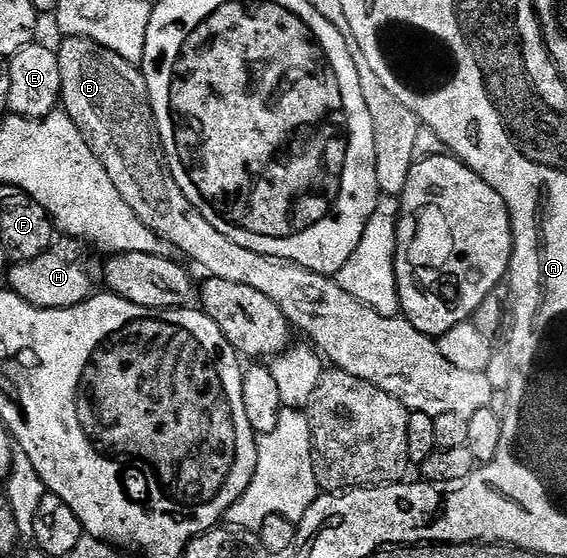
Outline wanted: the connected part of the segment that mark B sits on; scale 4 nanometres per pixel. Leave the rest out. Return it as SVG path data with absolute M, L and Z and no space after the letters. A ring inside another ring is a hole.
M69 36L61 39L62 47L57 47L56 53L58 63L60 64L60 84L62 85L62 97L60 99L61 109L66 113L73 122L80 128L80 132L86 137L86 143L92 148L92 152L100 160L100 164L104 168L104 172L108 172L112 184L116 184L116 192L120 192L120 196L124 200L124 204L128 204L128 208L132 208L132 212L136 212L136 216L150 230L154 231L163 242L169 242L175 251L179 250L182 254L187 254L196 265L212 278L220 280L229 280L232 284L248 284L248 288L256 288L256 292L264 292L264 296L268 296L268 300L272 300L272 304L276 304L276 308L280 308L280 312L284 312L284 316L289 320L291 327L295 331L298 330L302 334L307 334L311 338L313 349L333 369L348 372L348 376L356 376L360 380L364 380L368 384L372 384L376 388L380 388L380 392L388 392L388 396L392 396L396 400L400 400L400 404L404 404L406 409L413 412L419 410L425 414L430 414L434 418L441 414L451 414L452 416L472 417L476 412L487 409L491 405L490 401L496 398L495 390L492 385L488 384L488 377L480 372L464 372L461 368L455 368L454 365L448 364L448 360L444 360L444 356L440 356L440 348L437 341L430 338L424 332L420 332L416 328L412 328L412 324L404 316L395 316L389 318L383 314L377 314L368 304L364 304L360 300L356 300L356 296L352 296L348 292L344 292L344 288L333 277L317 274L308 268L304 268L295 262L289 262L283 258L276 256L264 256L260 252L252 252L248 248L240 248L240 244L232 244L232 240L228 240L228 236L224 236L224 232L220 232L216 228L212 228L212 224L208 224L208 220L204 220L204 216L200 216L200 212L188 200L188 196L184 196L184 192L180 192L180 184L176 184L176 180L170 171L170 165L166 163L166 153L162 147L160 140L160 132L158 125L154 119L154 109L150 103L150 93L148 92L148 84L144 80L141 69L135 63L124 60L124 56L116 56L116 52L112 52L108 48L104 48L100 44L96 44L87 38L72 38Z

